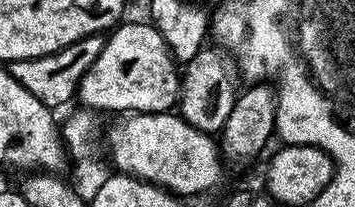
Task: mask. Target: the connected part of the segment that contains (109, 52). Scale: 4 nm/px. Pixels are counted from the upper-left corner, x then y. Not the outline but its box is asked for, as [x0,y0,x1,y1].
[77,22,182,113]

